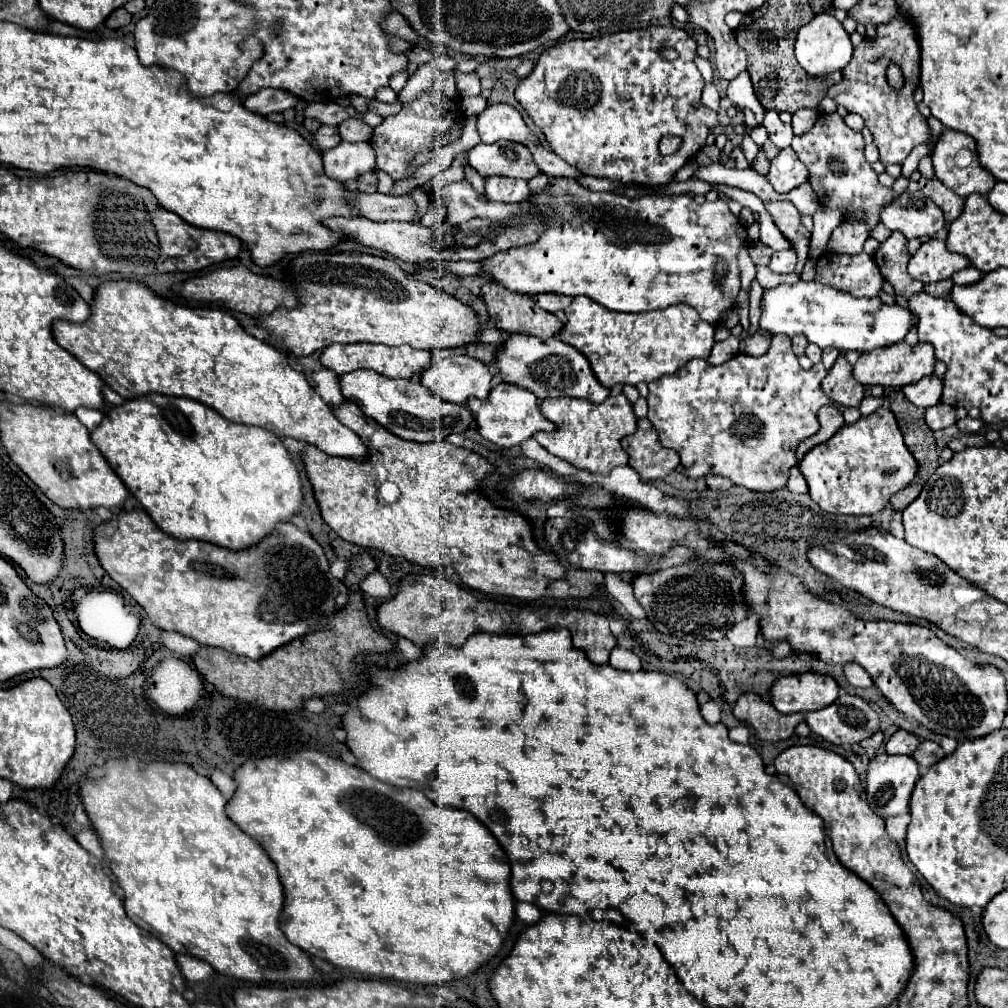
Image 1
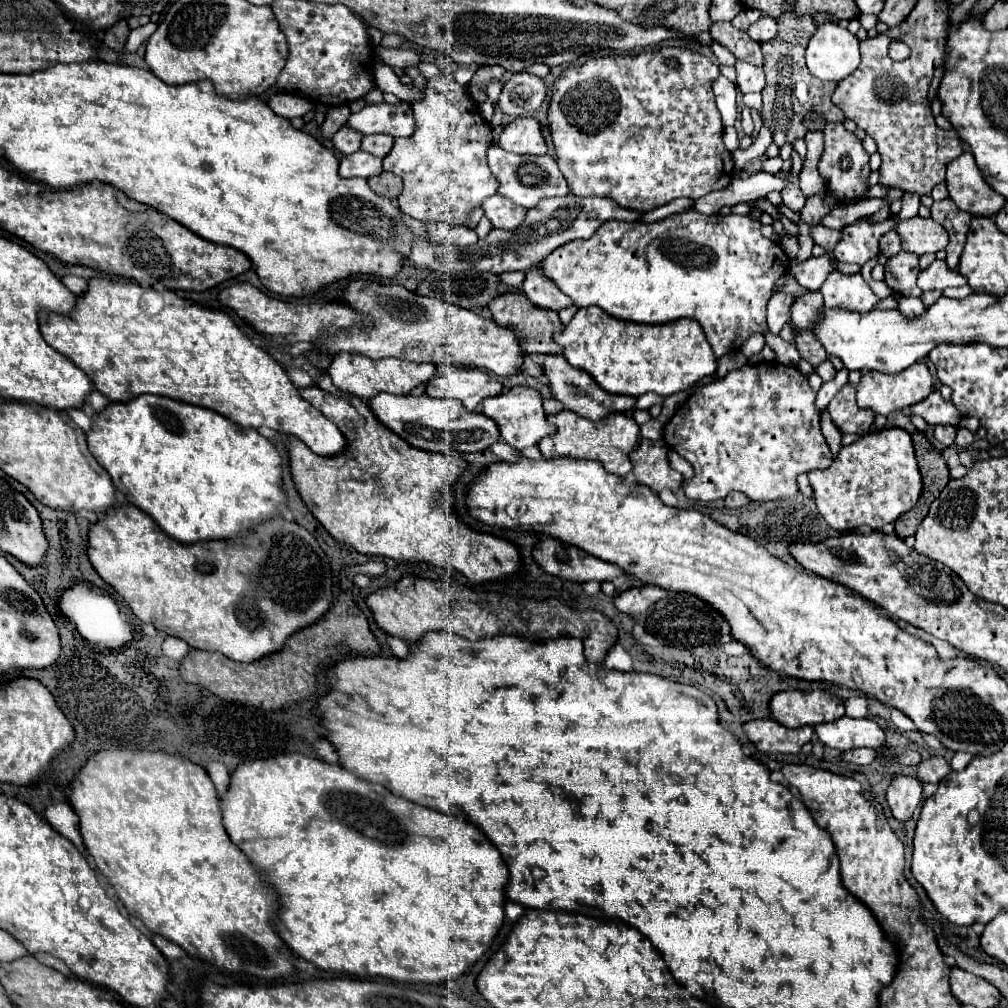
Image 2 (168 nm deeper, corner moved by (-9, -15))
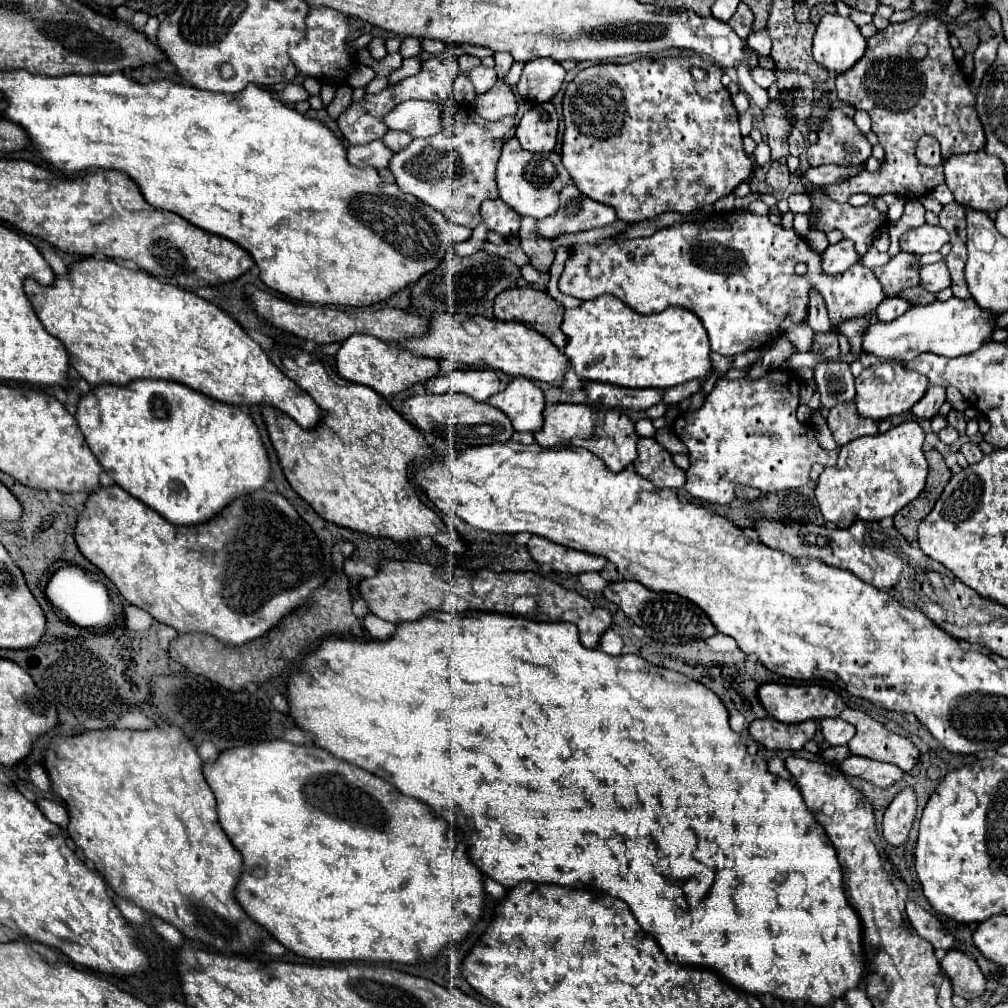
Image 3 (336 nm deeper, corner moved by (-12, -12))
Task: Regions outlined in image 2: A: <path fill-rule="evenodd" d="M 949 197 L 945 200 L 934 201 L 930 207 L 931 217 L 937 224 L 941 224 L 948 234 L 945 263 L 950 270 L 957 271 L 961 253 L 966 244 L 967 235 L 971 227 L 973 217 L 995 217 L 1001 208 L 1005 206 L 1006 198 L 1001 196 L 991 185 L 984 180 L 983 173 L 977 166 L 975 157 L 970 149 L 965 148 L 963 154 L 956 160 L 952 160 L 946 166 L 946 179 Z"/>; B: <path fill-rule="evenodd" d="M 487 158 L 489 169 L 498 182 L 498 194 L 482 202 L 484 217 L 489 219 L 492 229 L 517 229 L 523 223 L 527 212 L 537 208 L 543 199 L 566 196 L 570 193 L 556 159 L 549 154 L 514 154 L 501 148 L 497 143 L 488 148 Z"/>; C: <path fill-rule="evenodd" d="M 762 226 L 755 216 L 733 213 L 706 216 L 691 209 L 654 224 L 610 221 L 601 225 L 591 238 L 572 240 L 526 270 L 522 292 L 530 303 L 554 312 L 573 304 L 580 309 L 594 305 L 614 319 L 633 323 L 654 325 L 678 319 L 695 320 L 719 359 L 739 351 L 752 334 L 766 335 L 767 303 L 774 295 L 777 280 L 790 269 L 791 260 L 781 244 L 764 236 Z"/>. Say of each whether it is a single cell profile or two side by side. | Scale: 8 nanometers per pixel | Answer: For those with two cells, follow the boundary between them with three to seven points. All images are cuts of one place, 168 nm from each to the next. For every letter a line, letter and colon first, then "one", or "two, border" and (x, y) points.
A: two, border (949, 196), (960, 209), (968, 211), (973, 216)
B: two, border (498, 192), (500, 195), (521, 205), (527, 211)
C: two, border (540, 262), (540, 267), (545, 274), (574, 303)

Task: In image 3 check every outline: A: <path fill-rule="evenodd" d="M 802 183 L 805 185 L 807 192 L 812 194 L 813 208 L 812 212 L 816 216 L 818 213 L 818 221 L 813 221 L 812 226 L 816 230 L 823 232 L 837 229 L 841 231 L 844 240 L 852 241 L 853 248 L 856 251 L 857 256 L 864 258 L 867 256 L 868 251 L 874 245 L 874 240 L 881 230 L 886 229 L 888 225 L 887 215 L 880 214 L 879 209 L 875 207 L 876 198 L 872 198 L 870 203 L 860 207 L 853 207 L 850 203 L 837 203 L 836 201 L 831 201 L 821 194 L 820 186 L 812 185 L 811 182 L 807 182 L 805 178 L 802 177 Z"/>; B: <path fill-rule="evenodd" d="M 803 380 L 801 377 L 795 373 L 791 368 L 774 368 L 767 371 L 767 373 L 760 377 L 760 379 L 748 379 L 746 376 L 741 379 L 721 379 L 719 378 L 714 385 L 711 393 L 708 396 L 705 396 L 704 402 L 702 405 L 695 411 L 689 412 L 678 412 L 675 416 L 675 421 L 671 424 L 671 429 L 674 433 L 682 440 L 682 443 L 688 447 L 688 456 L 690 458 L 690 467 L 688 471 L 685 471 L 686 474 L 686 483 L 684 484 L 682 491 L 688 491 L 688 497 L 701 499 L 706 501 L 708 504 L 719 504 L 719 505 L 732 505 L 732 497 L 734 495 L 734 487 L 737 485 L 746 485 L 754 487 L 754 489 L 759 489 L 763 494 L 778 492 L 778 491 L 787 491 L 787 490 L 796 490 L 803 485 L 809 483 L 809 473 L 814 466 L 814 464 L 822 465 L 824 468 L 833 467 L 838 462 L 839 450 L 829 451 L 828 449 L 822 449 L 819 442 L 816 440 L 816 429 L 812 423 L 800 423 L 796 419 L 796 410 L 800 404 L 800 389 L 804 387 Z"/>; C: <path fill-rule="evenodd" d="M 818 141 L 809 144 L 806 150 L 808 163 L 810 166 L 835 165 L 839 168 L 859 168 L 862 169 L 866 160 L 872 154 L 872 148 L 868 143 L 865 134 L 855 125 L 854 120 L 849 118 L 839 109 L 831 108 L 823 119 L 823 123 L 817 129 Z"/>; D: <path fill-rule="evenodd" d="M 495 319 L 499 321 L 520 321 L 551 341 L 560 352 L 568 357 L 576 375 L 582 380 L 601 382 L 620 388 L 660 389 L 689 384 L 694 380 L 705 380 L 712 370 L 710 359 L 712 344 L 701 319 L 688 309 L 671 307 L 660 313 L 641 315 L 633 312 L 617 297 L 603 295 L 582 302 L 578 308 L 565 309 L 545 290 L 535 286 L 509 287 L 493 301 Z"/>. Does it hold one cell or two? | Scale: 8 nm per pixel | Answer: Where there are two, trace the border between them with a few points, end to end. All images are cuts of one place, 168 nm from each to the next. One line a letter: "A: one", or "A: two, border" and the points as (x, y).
A: one
B: one
C: one
D: two, border (565, 309), (560, 323), (560, 330), (567, 340), (563, 351)

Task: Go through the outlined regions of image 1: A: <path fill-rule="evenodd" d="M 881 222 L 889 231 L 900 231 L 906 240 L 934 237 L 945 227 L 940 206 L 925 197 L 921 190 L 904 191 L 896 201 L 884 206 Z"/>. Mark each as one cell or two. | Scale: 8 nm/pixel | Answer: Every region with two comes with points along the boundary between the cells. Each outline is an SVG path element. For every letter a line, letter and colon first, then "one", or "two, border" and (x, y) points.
A: one

